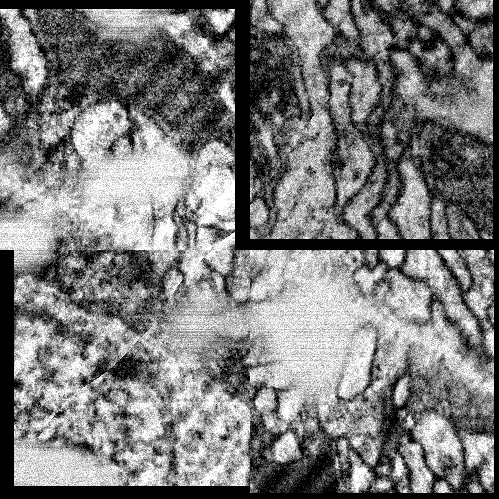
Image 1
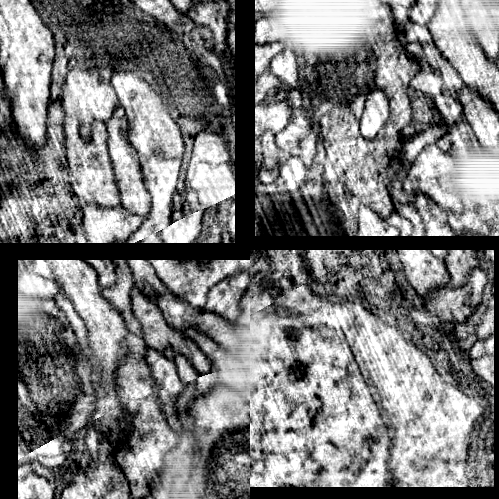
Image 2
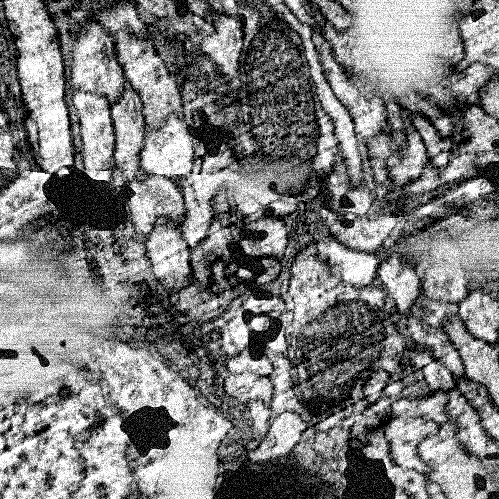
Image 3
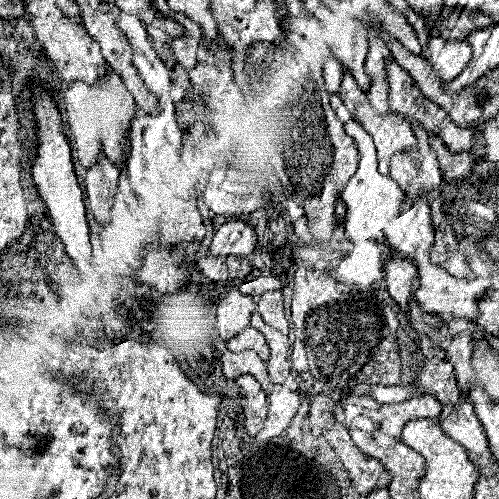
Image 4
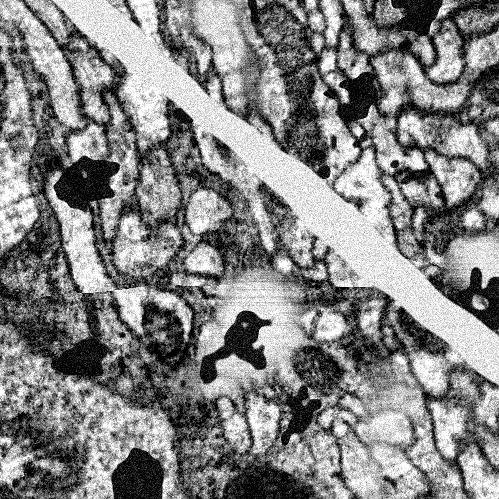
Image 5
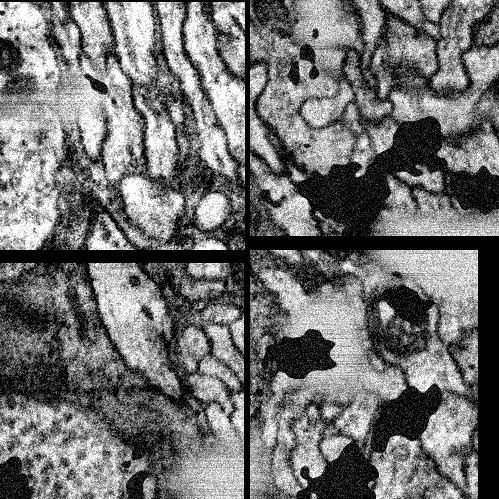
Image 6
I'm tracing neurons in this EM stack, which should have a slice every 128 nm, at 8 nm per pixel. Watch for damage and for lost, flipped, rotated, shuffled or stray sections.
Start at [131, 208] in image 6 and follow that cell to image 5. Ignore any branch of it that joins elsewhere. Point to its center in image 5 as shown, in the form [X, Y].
[139, 253]

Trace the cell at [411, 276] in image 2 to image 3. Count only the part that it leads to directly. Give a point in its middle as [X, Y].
[170, 261]

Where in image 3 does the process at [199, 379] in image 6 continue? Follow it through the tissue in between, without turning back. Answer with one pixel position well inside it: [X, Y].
[244, 388]

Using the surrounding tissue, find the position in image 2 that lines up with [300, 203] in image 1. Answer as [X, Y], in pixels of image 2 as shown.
[91, 480]

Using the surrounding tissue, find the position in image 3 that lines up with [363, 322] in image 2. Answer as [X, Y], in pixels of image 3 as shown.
[121, 343]

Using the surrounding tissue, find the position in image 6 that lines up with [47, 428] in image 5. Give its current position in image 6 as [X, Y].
[31, 436]

